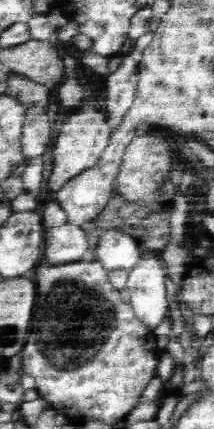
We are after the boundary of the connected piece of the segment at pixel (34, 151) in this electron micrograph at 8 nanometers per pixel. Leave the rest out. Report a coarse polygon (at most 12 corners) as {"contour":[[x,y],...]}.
{"contour":[[46,107],[25,111],[21,131],[24,160],[36,160],[52,141]]}

